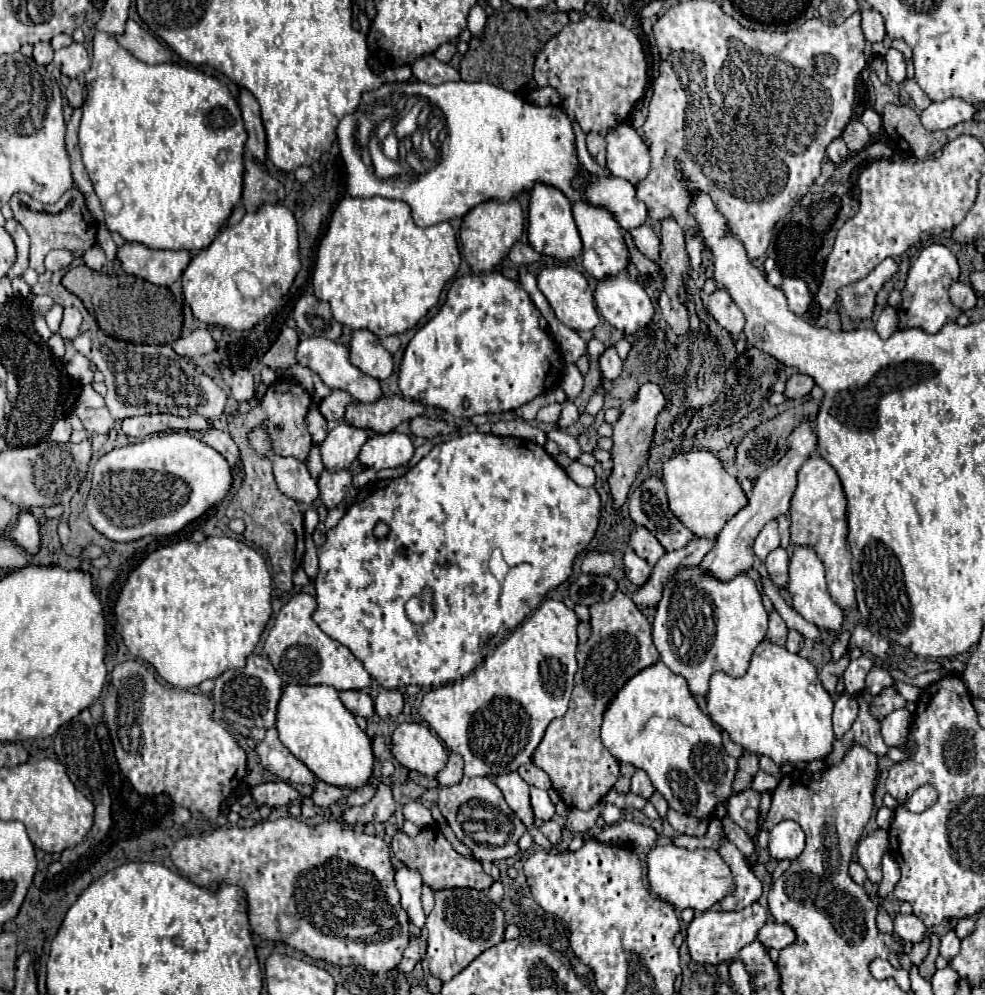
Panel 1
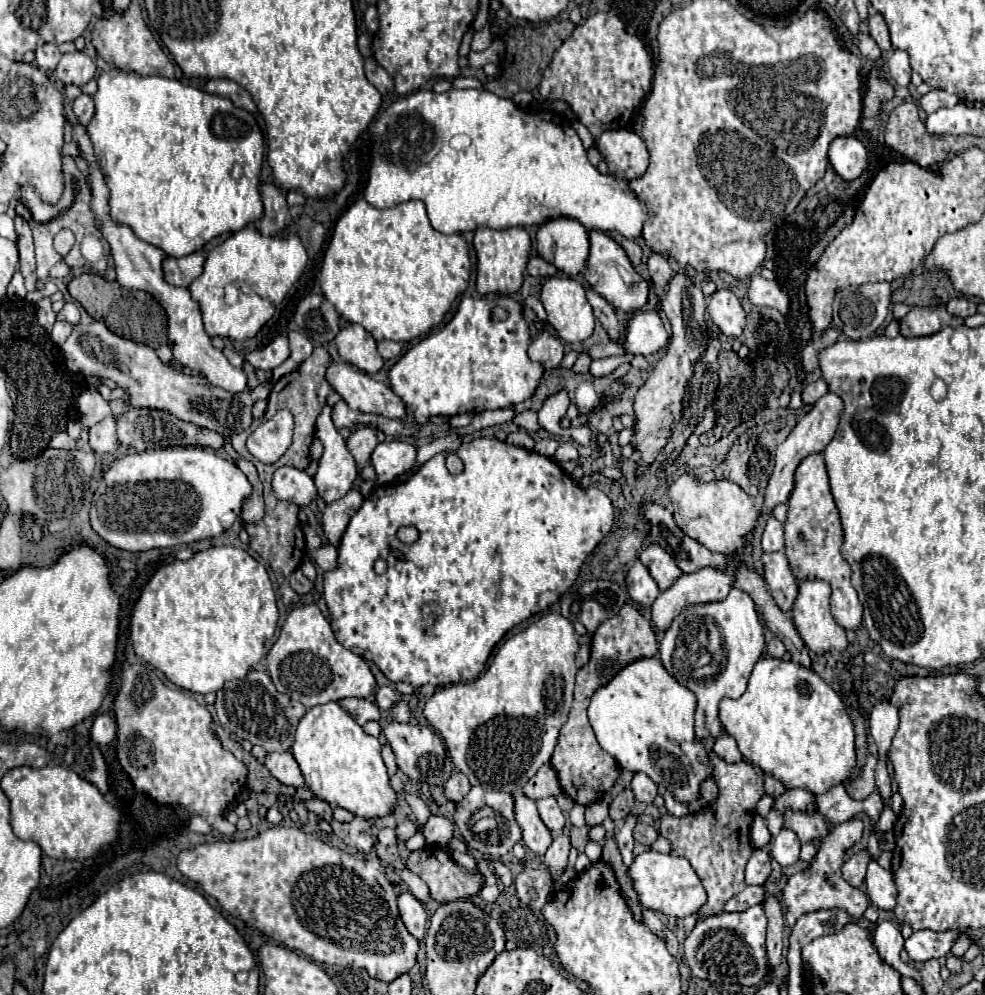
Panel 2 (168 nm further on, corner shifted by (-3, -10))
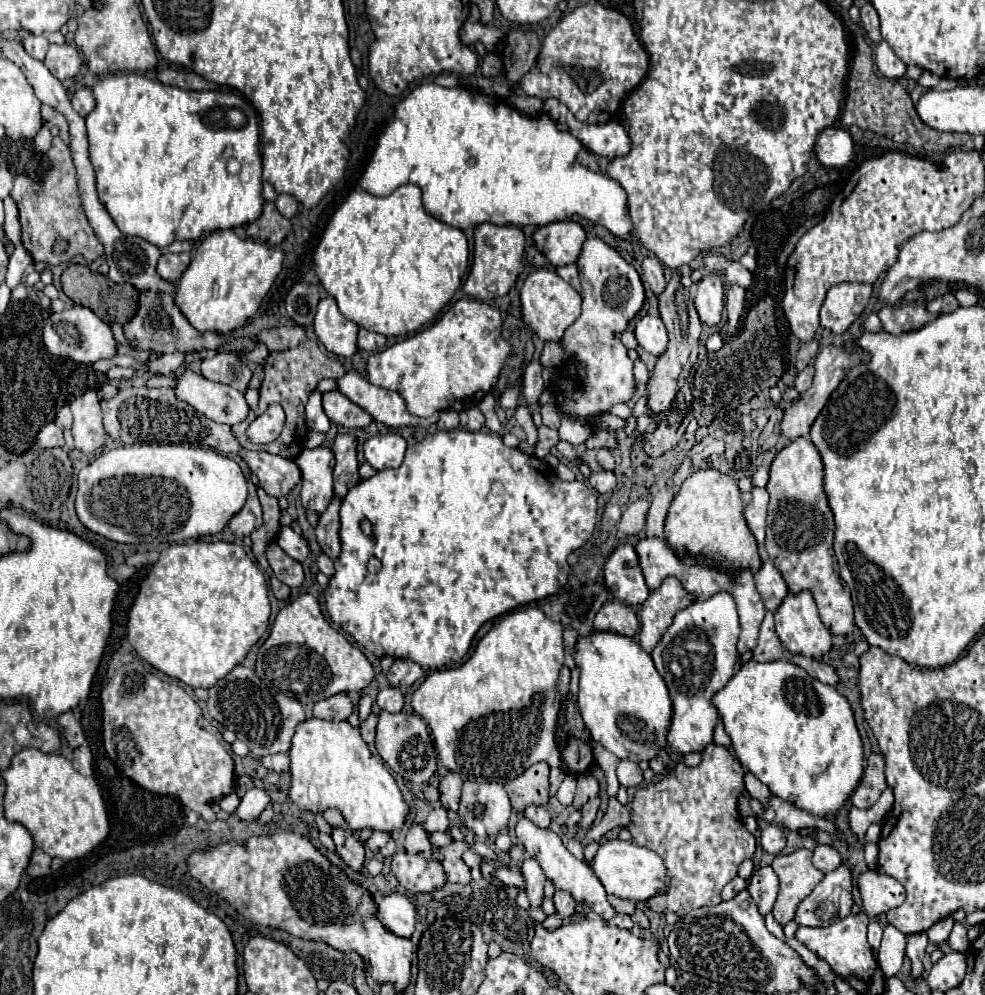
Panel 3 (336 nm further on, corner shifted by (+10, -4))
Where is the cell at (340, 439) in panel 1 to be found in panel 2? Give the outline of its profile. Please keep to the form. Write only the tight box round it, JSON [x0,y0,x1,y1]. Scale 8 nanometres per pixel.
[314,406,356,504]

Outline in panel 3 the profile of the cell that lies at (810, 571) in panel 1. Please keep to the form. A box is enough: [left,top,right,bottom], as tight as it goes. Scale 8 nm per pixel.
[775,590,833,660]

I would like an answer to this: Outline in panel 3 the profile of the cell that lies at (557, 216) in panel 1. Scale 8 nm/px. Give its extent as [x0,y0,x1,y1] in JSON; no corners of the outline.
[533,220,587,266]

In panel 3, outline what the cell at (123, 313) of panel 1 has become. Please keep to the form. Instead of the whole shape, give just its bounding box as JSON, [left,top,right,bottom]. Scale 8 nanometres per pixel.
[61,264,139,324]

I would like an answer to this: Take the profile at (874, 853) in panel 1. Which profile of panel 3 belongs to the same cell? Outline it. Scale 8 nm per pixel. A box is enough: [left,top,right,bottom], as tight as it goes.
[857,868,905,916]

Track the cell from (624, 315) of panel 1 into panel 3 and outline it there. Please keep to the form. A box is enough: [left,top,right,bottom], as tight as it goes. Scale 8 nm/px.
[633,314,667,356]

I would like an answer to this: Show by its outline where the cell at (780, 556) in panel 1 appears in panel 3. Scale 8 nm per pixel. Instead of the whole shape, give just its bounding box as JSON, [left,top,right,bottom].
[753,558,789,612]

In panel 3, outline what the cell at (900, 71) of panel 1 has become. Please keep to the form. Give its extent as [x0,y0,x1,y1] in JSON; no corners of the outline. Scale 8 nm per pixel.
[875,40,905,78]

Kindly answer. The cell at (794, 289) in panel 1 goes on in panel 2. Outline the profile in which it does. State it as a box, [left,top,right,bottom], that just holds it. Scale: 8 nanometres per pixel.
[748,274,788,314]

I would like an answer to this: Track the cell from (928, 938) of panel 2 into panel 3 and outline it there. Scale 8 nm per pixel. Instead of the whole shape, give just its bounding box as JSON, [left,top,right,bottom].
[905,932,929,976]

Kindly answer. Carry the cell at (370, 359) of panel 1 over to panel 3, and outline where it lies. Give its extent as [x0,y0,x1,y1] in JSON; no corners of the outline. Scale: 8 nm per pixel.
[315,298,359,358]

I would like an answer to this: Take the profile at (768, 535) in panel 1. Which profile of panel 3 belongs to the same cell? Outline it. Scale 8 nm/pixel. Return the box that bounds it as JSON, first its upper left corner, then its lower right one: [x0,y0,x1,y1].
[745,488,769,544]

